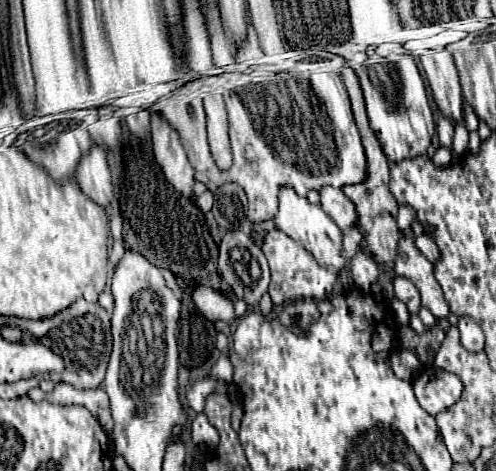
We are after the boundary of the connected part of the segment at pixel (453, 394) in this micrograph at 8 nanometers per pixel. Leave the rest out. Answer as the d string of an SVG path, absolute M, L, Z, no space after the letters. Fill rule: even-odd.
M431 367L419 373L419 377L413 381L413 389L419 405L429 415L437 415L439 411L451 407L459 399L463 383L455 373Z

